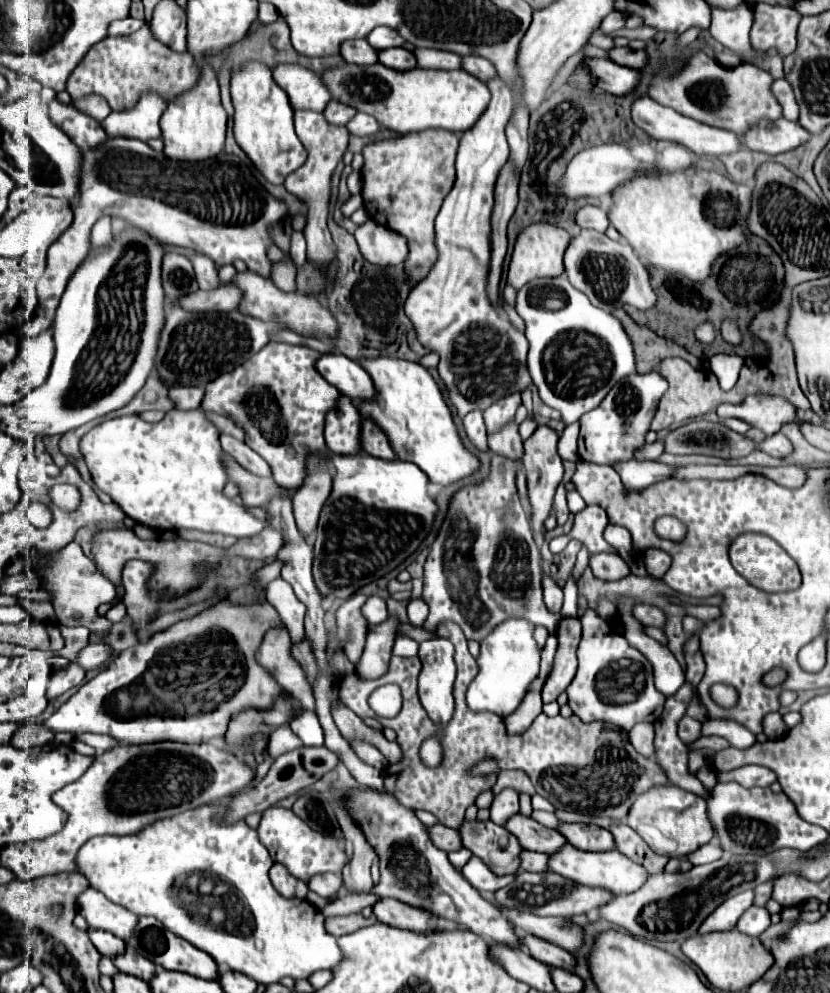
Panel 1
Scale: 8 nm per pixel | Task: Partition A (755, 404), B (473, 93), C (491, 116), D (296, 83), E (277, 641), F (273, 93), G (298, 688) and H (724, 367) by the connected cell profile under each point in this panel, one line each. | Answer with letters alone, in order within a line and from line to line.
A
B
C
D
E G
F
H

